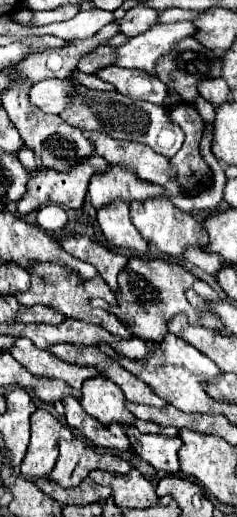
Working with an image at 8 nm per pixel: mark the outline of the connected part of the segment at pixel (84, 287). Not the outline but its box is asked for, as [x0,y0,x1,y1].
[16,263,130,337]

